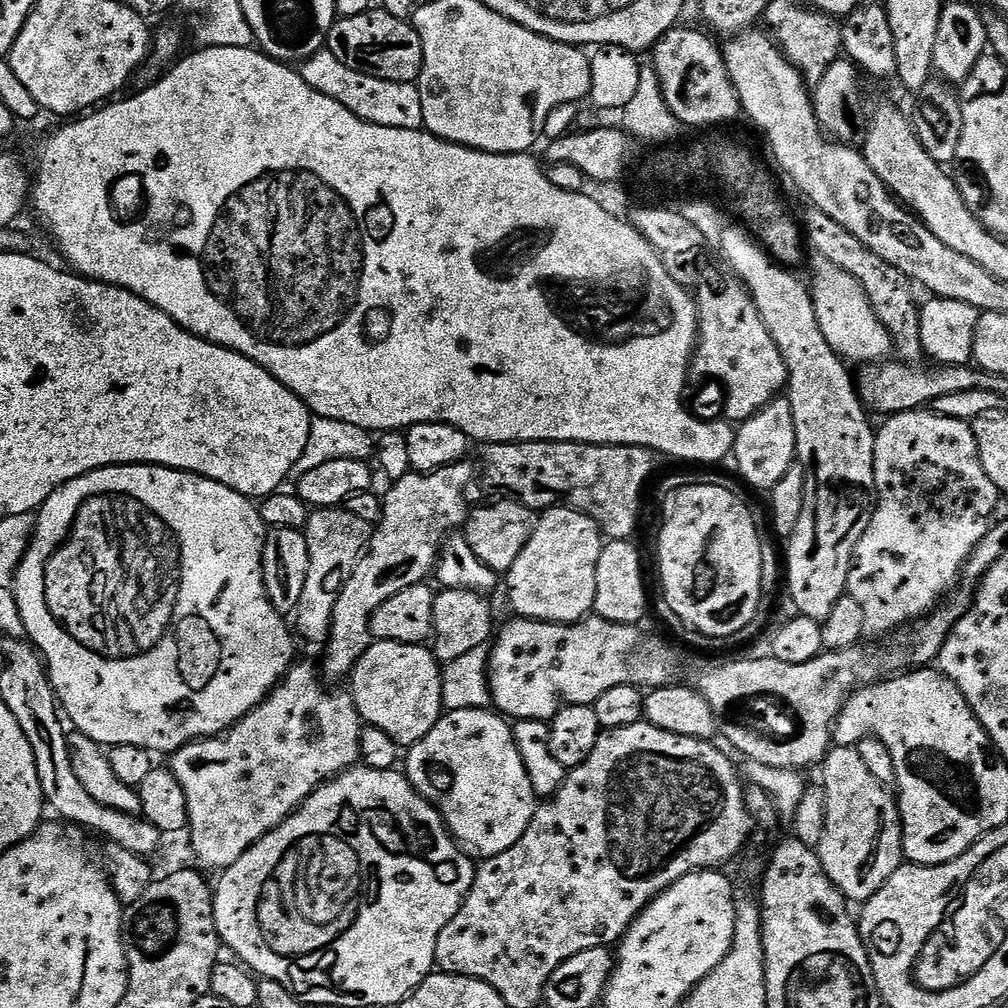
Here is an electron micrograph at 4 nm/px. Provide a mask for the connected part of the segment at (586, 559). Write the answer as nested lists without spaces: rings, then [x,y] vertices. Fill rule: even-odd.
[[[563,506],[541,511],[518,562],[506,574],[513,613],[551,624],[584,619],[596,606],[596,571],[604,546],[600,527],[586,514]]]

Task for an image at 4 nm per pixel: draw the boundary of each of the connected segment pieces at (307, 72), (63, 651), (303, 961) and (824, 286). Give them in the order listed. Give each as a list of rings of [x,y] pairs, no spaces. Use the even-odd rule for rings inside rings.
[[[327,50],[316,52],[298,68],[299,74],[318,94],[326,94],[326,98],[334,98],[334,102],[342,102],[350,114],[362,118],[368,124],[377,124],[398,130],[421,130],[424,128],[422,114],[422,98],[416,84],[390,82],[382,78],[374,78],[370,74],[362,74],[358,70],[350,70],[350,66],[342,66],[338,58]]]
[[[118,464],[110,468],[100,468],[97,472],[87,472],[84,476],[74,478],[70,482],[60,485],[55,492],[51,492],[47,502],[38,510],[38,515],[34,520],[32,529],[32,540],[28,544],[20,564],[16,567],[16,577],[12,579],[12,597],[16,599],[18,604],[18,614],[22,618],[22,626],[24,627],[24,636],[34,645],[37,652],[40,653],[48,674],[48,681],[52,684],[52,691],[55,692],[57,701],[62,705],[62,712],[70,721],[71,727],[77,732],[86,734],[86,738],[90,738],[94,742],[98,742],[102,746],[111,746],[113,744],[121,744],[122,746],[142,746],[153,754],[165,752],[171,754],[176,752],[182,746],[191,744],[194,740],[205,740],[207,736],[218,736],[221,732],[231,728],[246,715],[258,707],[261,702],[268,697],[268,693],[284,679],[284,673],[293,663],[292,657],[292,636],[294,640],[294,632],[288,624],[285,617],[270,602],[270,598],[266,594],[266,586],[264,585],[264,575],[262,574],[262,554],[264,553],[264,537],[266,535],[266,525],[260,517],[260,509],[249,497],[238,494],[234,490],[230,490],[224,484],[219,484],[213,480],[206,479],[205,476],[196,476],[192,472],[179,472],[176,468],[161,468],[159,464]],[[84,496],[88,496],[86,500],[86,508],[82,512],[82,520],[80,526],[76,528],[76,536],[66,536],[62,542],[63,531],[68,532],[68,520],[72,520],[72,512],[76,512],[76,504],[80,504],[80,500],[84,500]],[[40,568],[44,568],[44,586],[40,586]]]
[[[349,770],[341,772],[339,777],[335,780],[328,780],[321,787],[315,788],[314,791],[308,795],[307,801],[300,805],[299,809],[292,813],[291,817],[283,820],[273,832],[263,836],[260,843],[252,847],[251,852],[244,855],[243,860],[239,860],[233,867],[227,869],[226,874],[220,880],[220,892],[215,893],[212,905],[214,906],[214,918],[220,929],[220,938],[225,949],[228,948],[233,952],[235,959],[239,963],[247,966],[253,973],[259,974],[265,980],[277,980],[282,982],[282,986],[292,989],[294,995],[300,997],[305,1006],[312,1006],[312,1004],[396,1004],[396,1006],[403,1005],[405,999],[412,994],[412,990],[420,985],[421,980],[425,980],[430,975],[430,966],[435,965],[436,962],[436,933],[441,932],[445,924],[449,924],[454,914],[458,914],[461,900],[468,897],[468,890],[470,885],[474,882],[476,877],[477,865],[470,859],[469,853],[462,850],[459,843],[454,842],[454,837],[448,831],[443,818],[433,804],[428,803],[425,796],[420,795],[412,783],[407,780],[405,773],[400,770],[393,770],[391,772],[370,772],[367,770]]]
[[[813,255],[811,259],[810,291],[818,326],[822,334],[826,334],[826,342],[830,342],[832,349],[845,361],[857,360],[860,366],[883,361],[893,351],[892,336],[882,326],[882,322],[878,322],[858,278],[846,274],[842,266],[826,262],[826,258]]]

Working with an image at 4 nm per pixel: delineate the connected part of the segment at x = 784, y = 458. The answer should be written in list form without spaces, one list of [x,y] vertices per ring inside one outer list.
[[[777,398],[762,410],[758,410],[758,414],[754,414],[751,418],[743,421],[735,429],[734,432],[734,460],[736,456],[736,468],[740,471],[740,476],[752,488],[764,488],[770,490],[782,478],[782,474],[786,474],[786,470],[790,470],[790,466],[797,463],[796,459],[796,435],[794,434],[794,414],[792,407],[787,398]]]

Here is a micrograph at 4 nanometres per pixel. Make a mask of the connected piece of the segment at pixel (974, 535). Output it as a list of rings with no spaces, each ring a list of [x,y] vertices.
[[[917,410],[915,412],[900,412],[896,416],[889,416],[883,421],[885,424],[879,425],[876,432],[876,445],[874,446],[874,478],[876,479],[876,506],[872,509],[872,521],[866,526],[866,530],[862,534],[862,538],[858,542],[856,547],[856,554],[852,557],[852,569],[848,575],[848,587],[846,589],[847,595],[854,598],[854,602],[858,602],[858,606],[862,606],[864,611],[864,630],[869,637],[876,638],[881,634],[891,634],[898,628],[904,627],[909,622],[915,622],[928,615],[933,608],[937,607],[947,597],[948,593],[953,588],[957,587],[958,581],[961,579],[964,563],[972,557],[972,552],[978,546],[978,542],[982,542],[982,538],[987,534],[990,521],[992,518],[992,511],[994,510],[994,502],[1001,499],[1000,491],[994,486],[994,482],[990,482],[990,474],[986,474],[986,470],[982,470],[982,462],[980,461],[980,455],[978,454],[978,442],[974,438],[972,433],[972,425],[967,420],[955,420],[954,418],[946,418],[945,416],[939,416],[936,412],[931,410]]]

